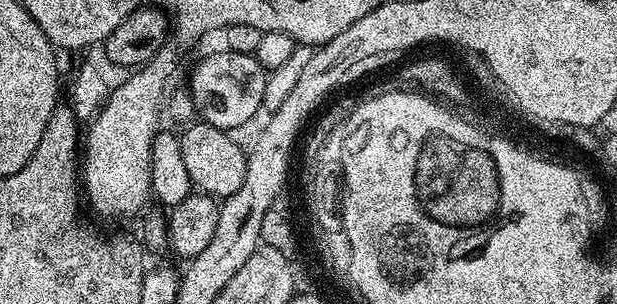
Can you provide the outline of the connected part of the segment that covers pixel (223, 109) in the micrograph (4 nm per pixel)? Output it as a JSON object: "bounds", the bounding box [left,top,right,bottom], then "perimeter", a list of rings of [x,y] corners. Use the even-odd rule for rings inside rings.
{"bounds":[189,51,267,131],"perimeter":[[[220,51],[203,58],[196,65],[189,91],[198,114],[206,124],[235,131],[262,110],[267,74],[254,54]]]}

